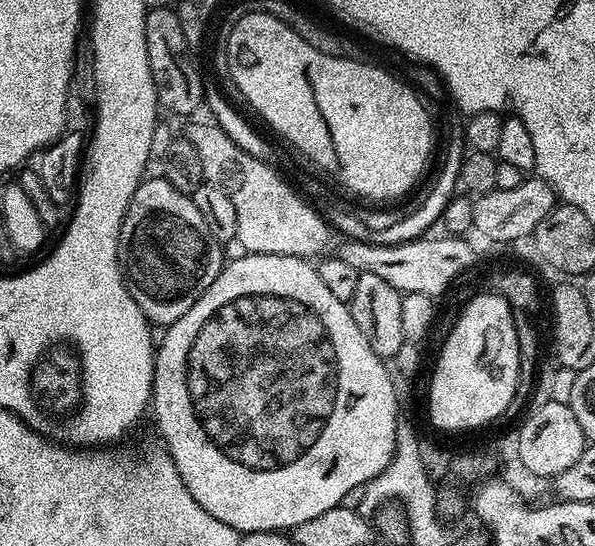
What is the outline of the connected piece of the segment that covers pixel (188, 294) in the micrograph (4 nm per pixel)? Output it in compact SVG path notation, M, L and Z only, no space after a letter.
M150 175L138 184L128 203L128 211L124 211L124 223L120 227L120 235L118 236L118 261L122 265L122 275L126 278L128 291L147 321L155 326L169 327L172 323L176 323L176 319L180 319L180 315L184 315L184 311L188 311L188 307L192 307L192 303L196 303L196 299L200 299L200 295L204 295L204 291L208 291L208 287L212 287L212 283L218 277L218 272L221 271L224 264L224 249L214 238L212 231L208 231L208 227L204 223L204 215L200 215L200 210L197 209L193 196L176 191L176 187L172 187L172 183L168 183L165 176L153 177Z

